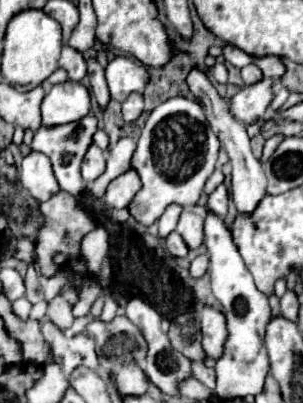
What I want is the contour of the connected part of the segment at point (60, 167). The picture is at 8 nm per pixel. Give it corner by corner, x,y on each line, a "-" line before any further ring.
84,116
78,122
70,122
70,124
62,124
62,126
52,126
52,128
42,126
34,134
34,140
30,144
32,150
42,152
42,154
46,154
50,158
56,180
60,182
60,188
64,192
72,194
72,196
84,196
86,194
86,184
84,184
84,180
80,176
80,164
84,160
84,154
86,154
88,146
92,144
92,136
94,136
96,130
98,130
98,120
94,116

